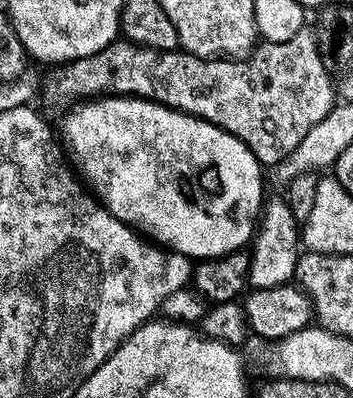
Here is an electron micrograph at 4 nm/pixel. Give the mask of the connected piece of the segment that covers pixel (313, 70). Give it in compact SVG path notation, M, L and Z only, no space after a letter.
M305 29L294 33L290 41L277 43L261 42L251 53L243 57L213 57L204 59L201 55L192 55L189 51L159 51L153 47L139 47L127 39L117 38L115 43L106 45L90 57L76 59L73 63L55 66L42 79L42 99L52 107L71 108L81 101L97 97L135 97L151 99L173 111L192 115L195 119L204 119L221 127L226 133L238 137L246 149L265 168L275 168L287 155L298 149L298 141L330 113L337 102L336 84L333 76L323 64L315 30Z

